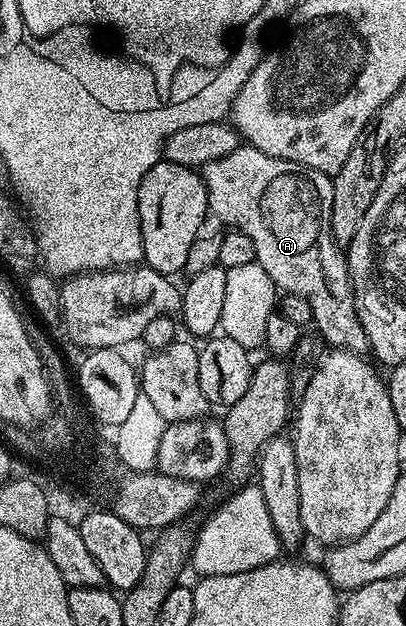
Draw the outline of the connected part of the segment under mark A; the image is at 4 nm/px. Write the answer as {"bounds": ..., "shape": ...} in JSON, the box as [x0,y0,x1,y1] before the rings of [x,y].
{"bounds":[200,145,370,352],"shape":[[[240,145],[226,157],[207,163],[201,168],[200,174],[206,183],[209,214],[220,217],[227,228],[244,233],[248,241],[252,241],[256,262],[268,273],[279,292],[304,297],[304,301],[308,301],[313,326],[321,335],[323,344],[334,349],[365,352],[370,342],[354,309],[352,274],[346,268],[346,259],[342,256],[345,254],[334,245],[330,228],[333,178],[311,167],[301,167],[299,163],[268,157],[268,153],[260,153],[260,149],[249,145]]]}

